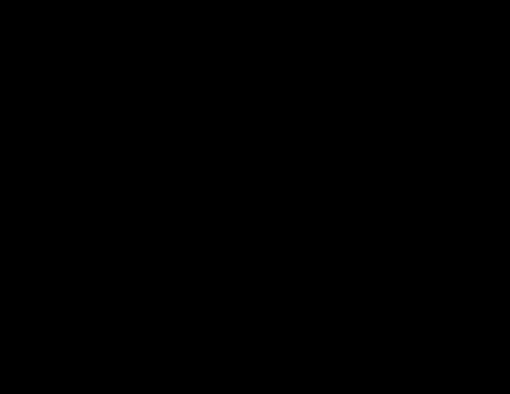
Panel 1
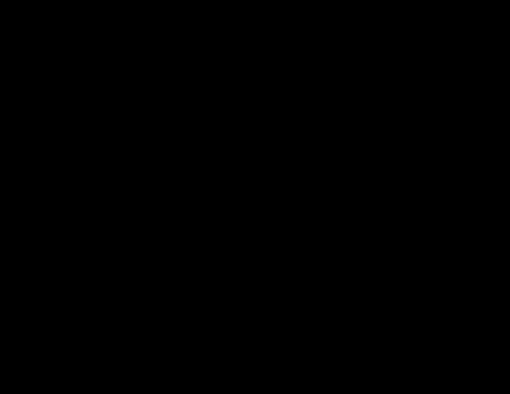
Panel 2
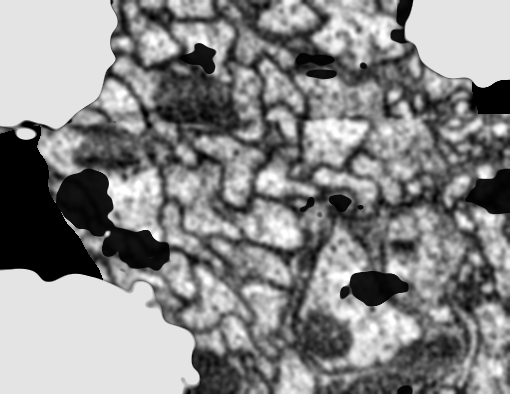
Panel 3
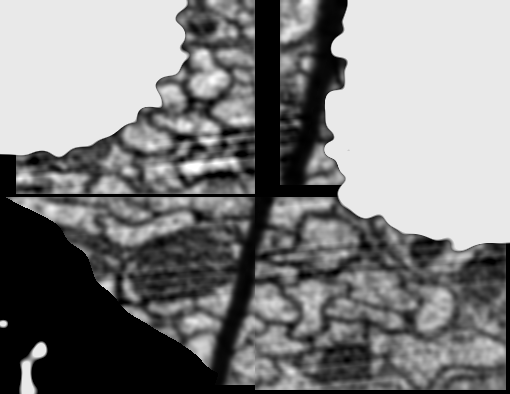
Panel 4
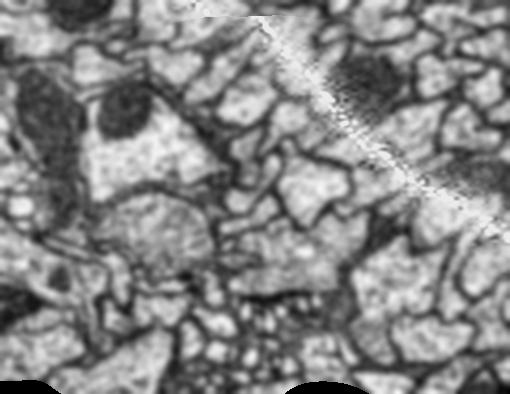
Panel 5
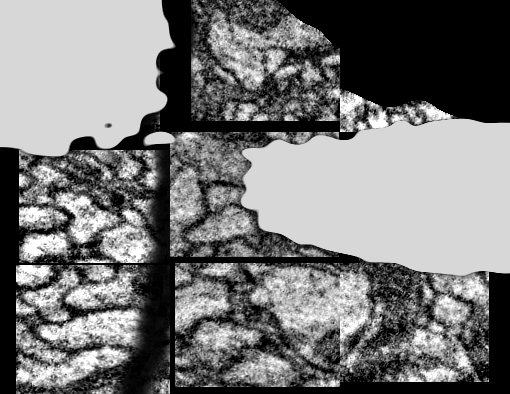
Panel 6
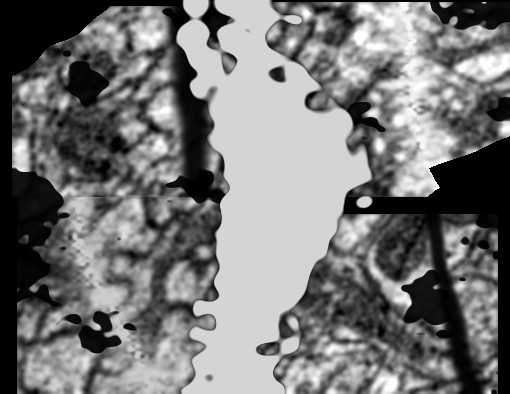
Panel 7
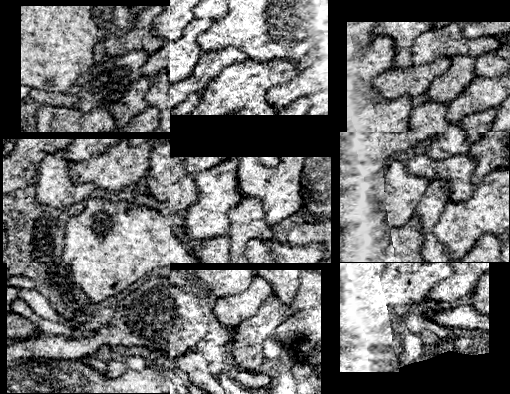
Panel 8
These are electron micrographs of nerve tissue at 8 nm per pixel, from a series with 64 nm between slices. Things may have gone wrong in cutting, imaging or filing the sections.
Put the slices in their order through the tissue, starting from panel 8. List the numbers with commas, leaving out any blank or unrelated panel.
8, 4, 6, 3, 5, 7

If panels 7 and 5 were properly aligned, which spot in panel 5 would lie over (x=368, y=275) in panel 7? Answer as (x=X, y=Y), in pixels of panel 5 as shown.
(x=86, y=112)

